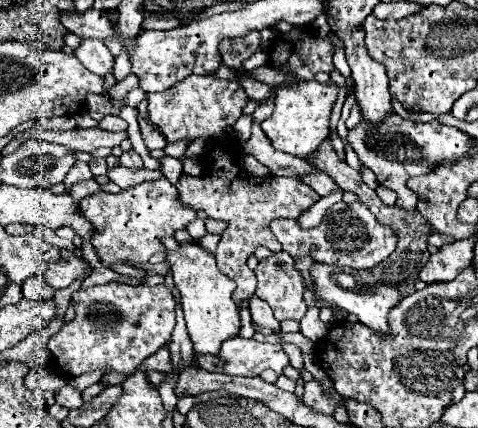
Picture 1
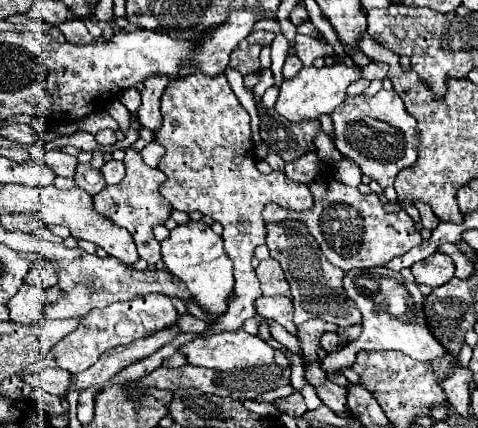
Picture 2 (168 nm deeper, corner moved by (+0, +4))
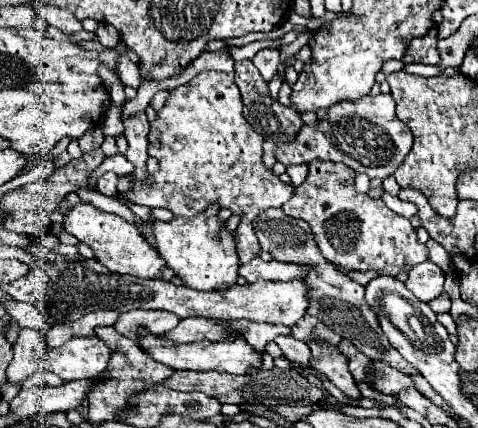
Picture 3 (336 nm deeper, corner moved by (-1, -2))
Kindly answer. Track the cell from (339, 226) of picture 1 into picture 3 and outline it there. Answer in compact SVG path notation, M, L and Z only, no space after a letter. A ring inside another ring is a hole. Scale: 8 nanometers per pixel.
M308 162L306 180L294 188L292 198L282 206L292 218L302 218L314 232L316 246L334 266L348 270L382 270L386 266L416 266L428 260L426 244L418 242L410 220L394 214L380 198L374 200L354 186L354 170L342 162Z

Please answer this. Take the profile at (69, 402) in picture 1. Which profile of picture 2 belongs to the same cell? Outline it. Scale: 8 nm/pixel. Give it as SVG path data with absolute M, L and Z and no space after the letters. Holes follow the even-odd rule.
M45 368L35 374L23 374L23 380L35 388L55 394L59 398L65 398L67 390L69 390L69 372L61 370L61 368Z

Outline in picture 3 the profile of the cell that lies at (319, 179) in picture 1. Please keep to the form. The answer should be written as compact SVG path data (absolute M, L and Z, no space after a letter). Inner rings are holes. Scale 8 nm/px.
M300 164L300 166L288 166L286 172L288 172L288 176L292 178L292 184L294 184L294 186L300 186L300 184L306 180L308 166L306 166L306 164Z

